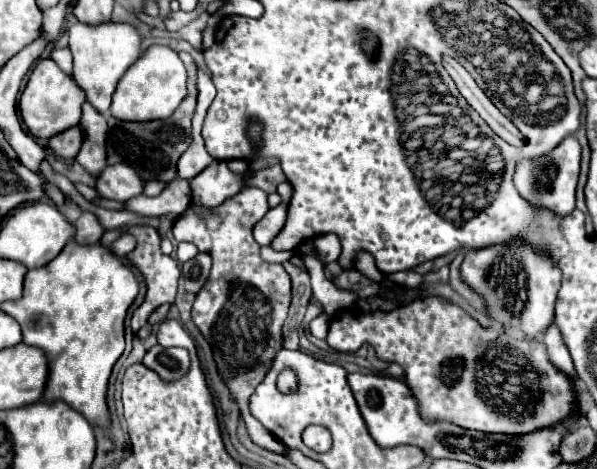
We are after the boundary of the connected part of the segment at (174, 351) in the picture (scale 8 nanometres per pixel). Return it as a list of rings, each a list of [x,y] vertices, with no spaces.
[[[160,344],[152,346],[144,356],[144,366],[158,372],[164,380],[178,380],[188,372],[188,350],[184,348],[164,348]]]

